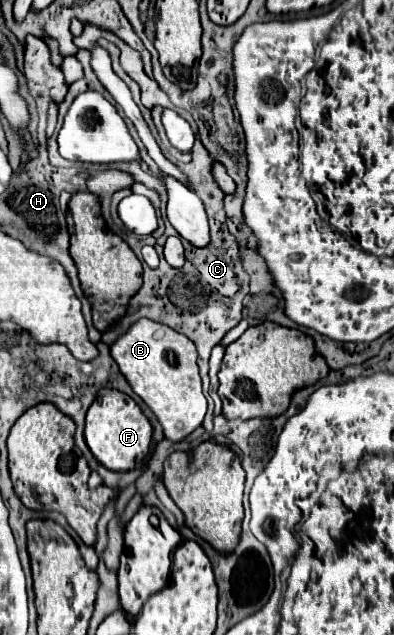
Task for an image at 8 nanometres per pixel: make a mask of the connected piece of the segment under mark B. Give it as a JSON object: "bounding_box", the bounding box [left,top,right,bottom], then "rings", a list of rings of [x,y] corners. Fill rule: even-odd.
{"bounding_box":[111,319,207,441],"rings":[[[139,319],[111,345],[111,357],[117,361],[119,371],[129,381],[131,389],[159,419],[167,439],[181,441],[203,423],[207,399],[201,391],[197,349],[191,339],[167,325],[159,325],[151,319]]]}

